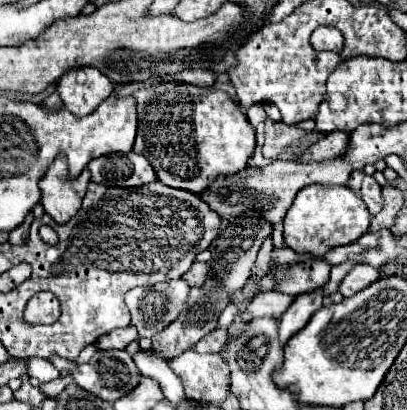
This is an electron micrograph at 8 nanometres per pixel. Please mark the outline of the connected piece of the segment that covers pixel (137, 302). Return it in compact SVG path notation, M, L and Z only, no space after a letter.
M183 279L157 283L153 287L135 287L125 293L131 311L131 325L137 327L139 339L153 337L157 331L177 319L187 309L189 285Z

